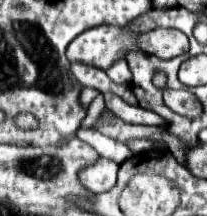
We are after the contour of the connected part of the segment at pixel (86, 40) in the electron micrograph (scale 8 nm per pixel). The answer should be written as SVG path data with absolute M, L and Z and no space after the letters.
M97 26L79 34L67 48L67 58L71 62L81 62L87 66L95 66L107 70L113 60L121 58L121 50L135 46L121 28L117 26Z

